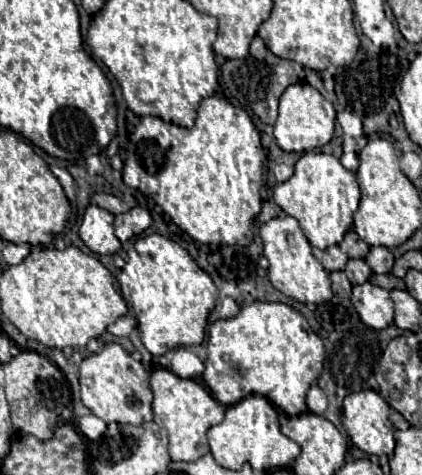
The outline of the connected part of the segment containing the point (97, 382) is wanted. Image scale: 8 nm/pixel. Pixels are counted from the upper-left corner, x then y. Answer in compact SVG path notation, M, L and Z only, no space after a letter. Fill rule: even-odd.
M109 343L101 353L89 355L83 359L79 367L79 383L81 383L81 401L93 415L103 419L105 423L129 423L141 425L153 419L153 391L149 387L150 374L135 361L129 353L123 351L119 343Z

